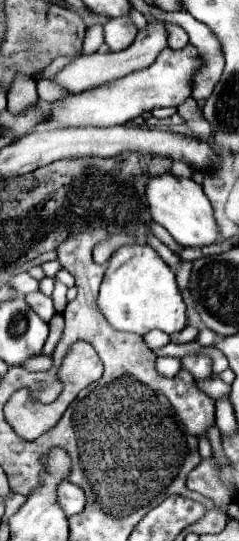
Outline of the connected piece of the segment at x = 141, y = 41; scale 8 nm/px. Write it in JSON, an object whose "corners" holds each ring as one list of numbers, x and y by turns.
{"corners":[[148,24,148,28,144,32,138,32,136,40,120,50,120,52,108,52,108,54,80,54,78,58,74,58,68,66,64,66,64,70,60,70,52,82,62,86,64,90,68,90,70,94,78,94,84,90,90,90,92,86,100,86,104,82,122,78,124,74,136,72,136,70,144,70,146,66,150,66,156,60,156,54,160,54,160,50,164,50,166,44,166,30,162,24]]}

